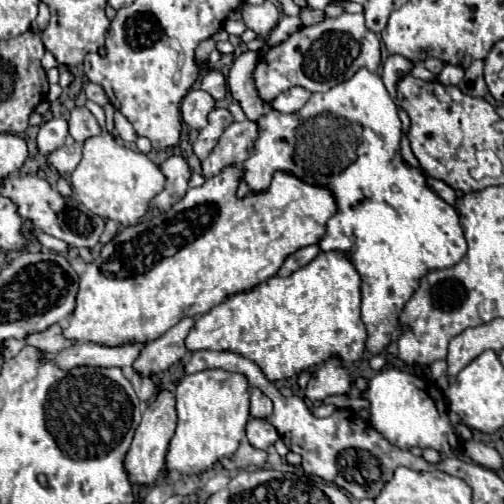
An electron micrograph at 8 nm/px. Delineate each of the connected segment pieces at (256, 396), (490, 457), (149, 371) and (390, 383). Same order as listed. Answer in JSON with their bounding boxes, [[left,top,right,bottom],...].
[[249,388,273,418],[463,440,501,470],[133,318,193,376],[363,370,457,456]]

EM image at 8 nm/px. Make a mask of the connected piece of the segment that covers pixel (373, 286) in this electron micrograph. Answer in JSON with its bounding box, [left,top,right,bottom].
[237,68,467,354]

